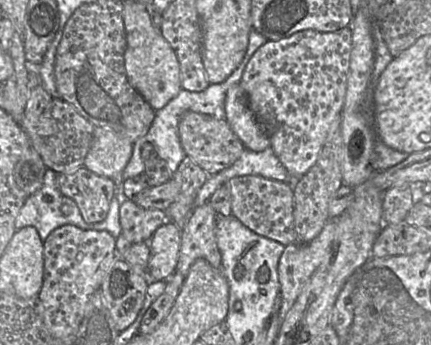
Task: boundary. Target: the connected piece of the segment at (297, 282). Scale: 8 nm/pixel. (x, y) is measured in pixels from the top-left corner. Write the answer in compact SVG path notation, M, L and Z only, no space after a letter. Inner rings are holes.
M330 219L320 234L308 243L293 243L285 246L278 264L280 282L279 298L293 307L304 286L321 265L333 240L337 225Z

